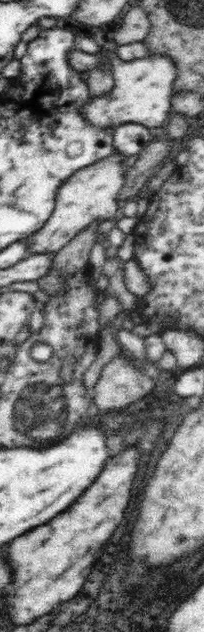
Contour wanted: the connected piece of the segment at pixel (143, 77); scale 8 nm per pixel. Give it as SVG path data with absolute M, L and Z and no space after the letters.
M113 55L114 88L104 96L93 97L79 115L93 127L106 129L125 123L139 124L147 128L164 126L169 119L174 81L178 68L170 56L148 55L141 60L124 62Z

